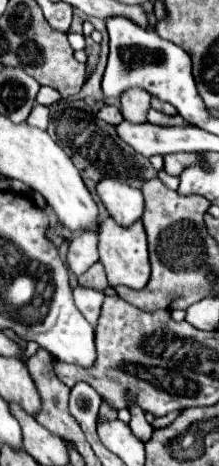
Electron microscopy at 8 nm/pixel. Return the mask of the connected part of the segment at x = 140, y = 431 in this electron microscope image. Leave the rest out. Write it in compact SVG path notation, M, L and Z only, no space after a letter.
M129 403L127 409L131 411L131 423L129 423L129 427L133 429L133 433L135 433L141 441L149 441L149 437L151 437L151 433L153 433L153 427L147 423L145 413L139 409L139 405L131 405L131 403Z

